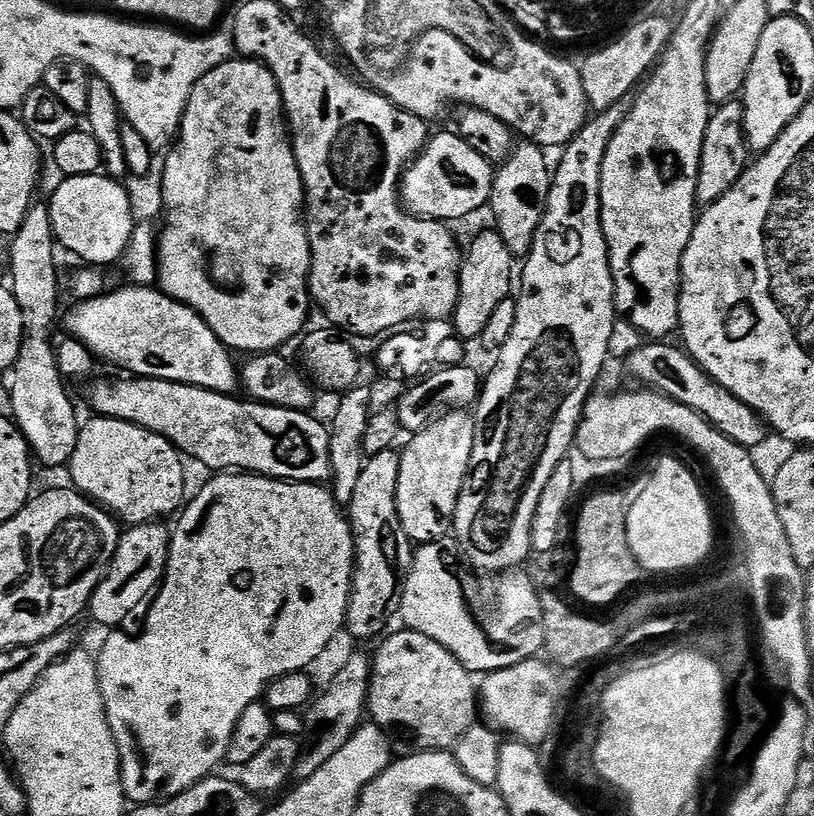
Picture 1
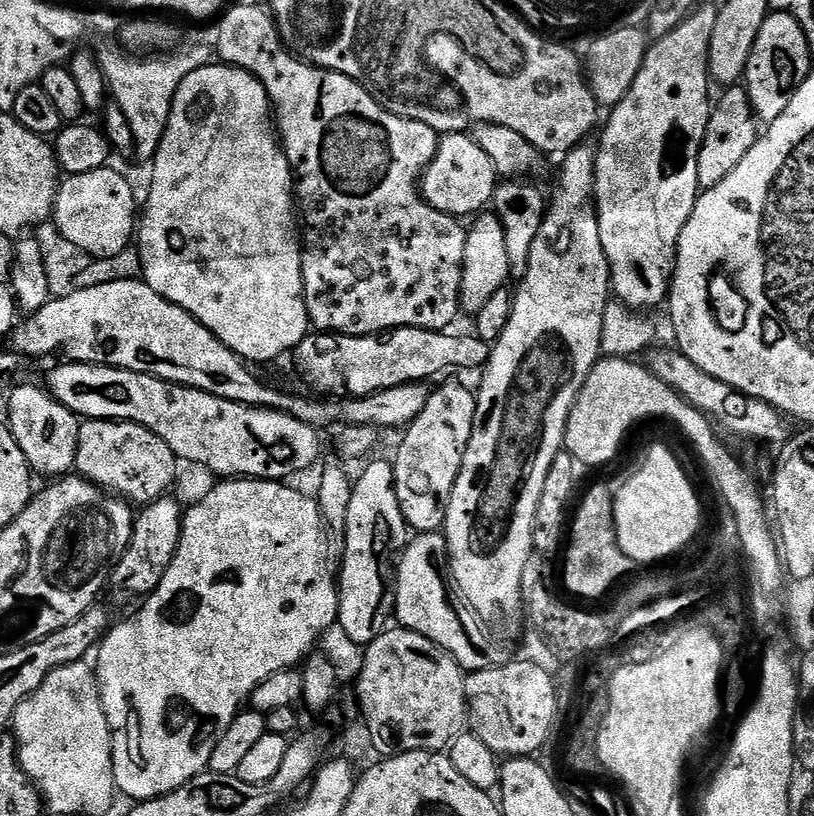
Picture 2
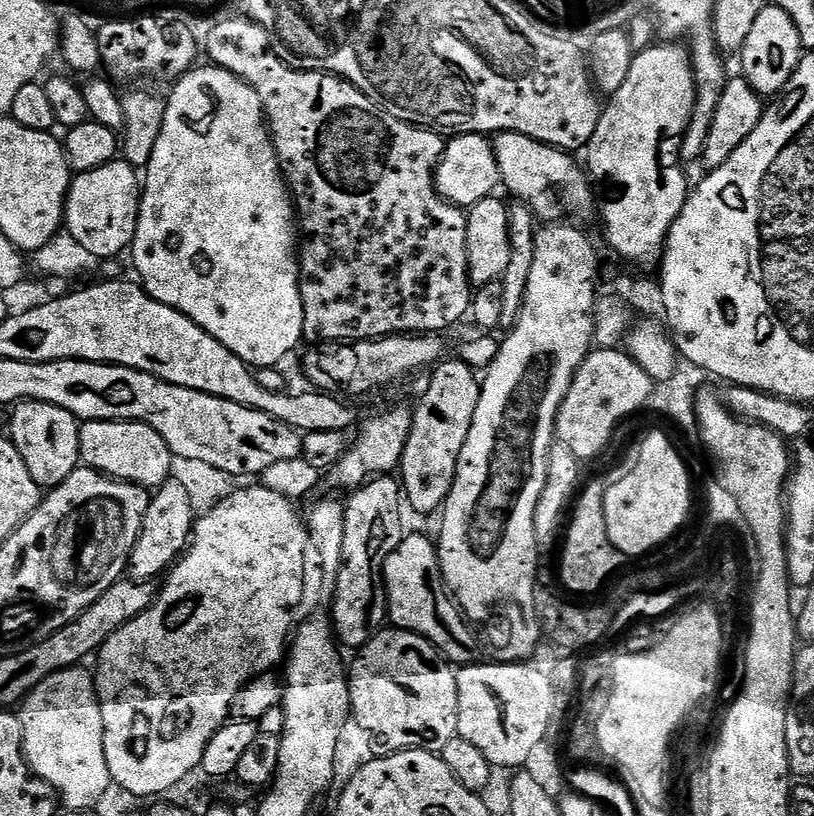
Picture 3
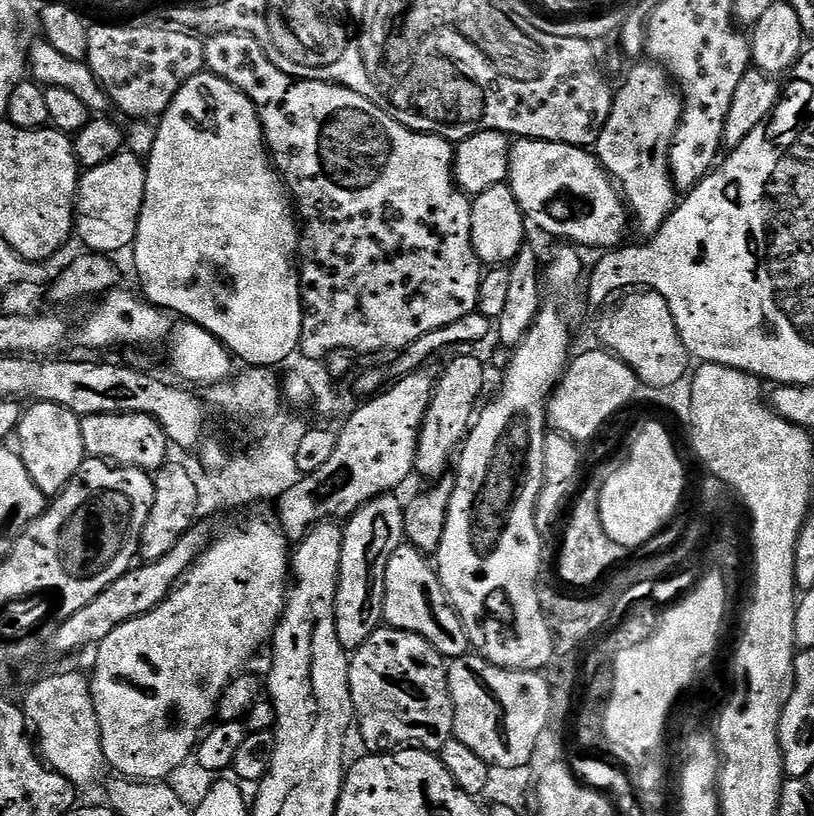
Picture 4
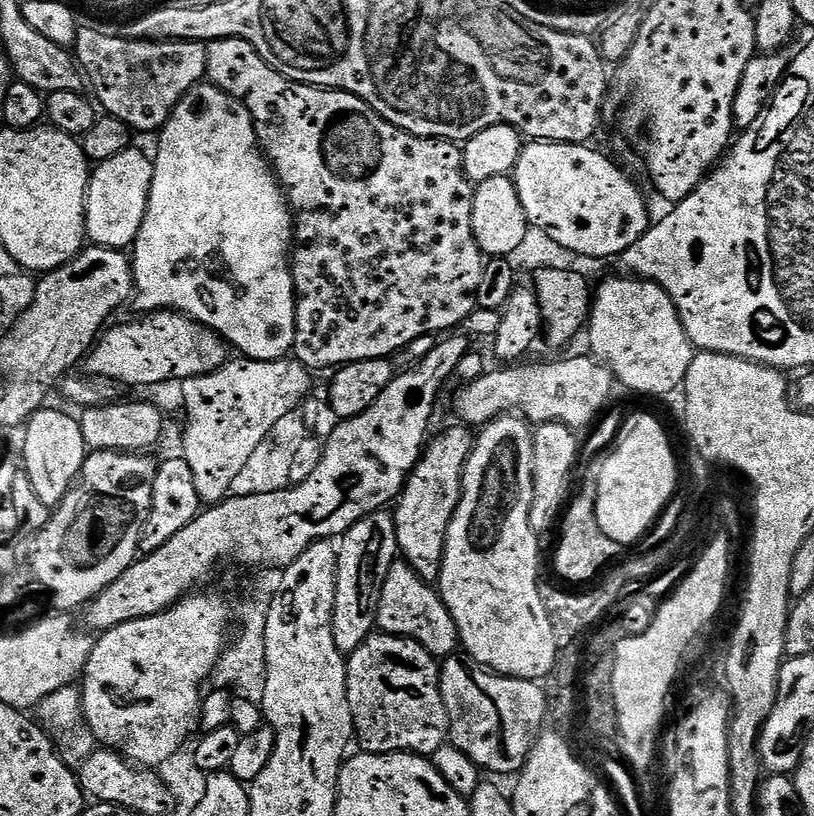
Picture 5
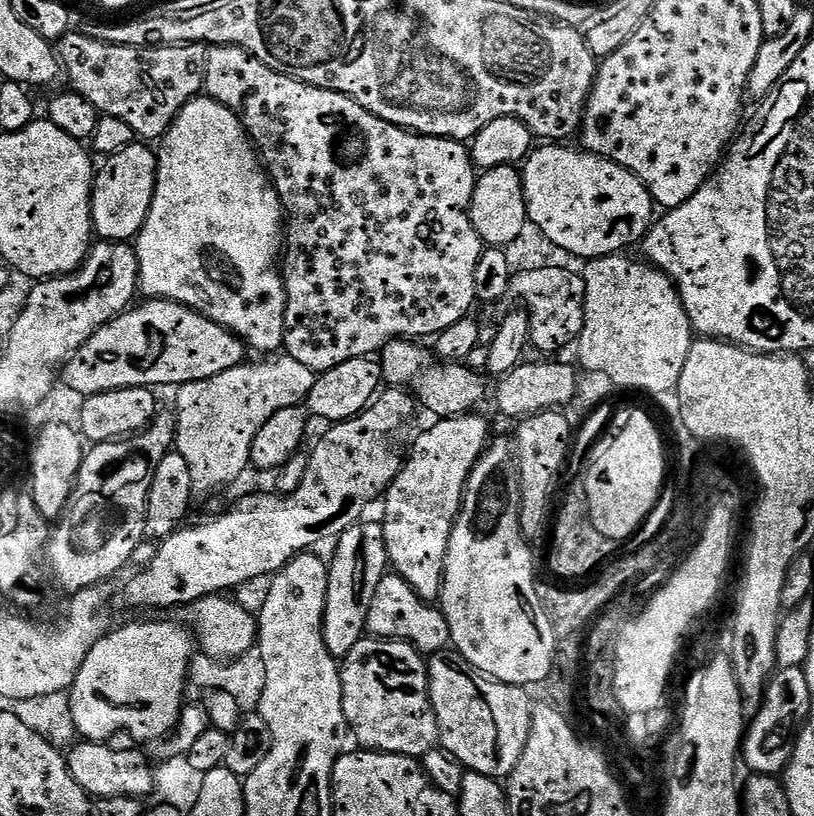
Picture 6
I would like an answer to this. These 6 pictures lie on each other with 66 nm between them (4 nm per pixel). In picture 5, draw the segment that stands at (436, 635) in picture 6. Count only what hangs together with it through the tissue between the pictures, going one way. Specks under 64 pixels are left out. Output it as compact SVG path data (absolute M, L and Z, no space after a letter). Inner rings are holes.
M403 562L393 563L386 575L384 584L380 587L380 601L376 603L375 627L381 633L389 636L404 636L407 640L416 640L433 658L447 658L457 651L460 635L456 632L454 620L444 606L444 599L431 583L420 579L420 575Z

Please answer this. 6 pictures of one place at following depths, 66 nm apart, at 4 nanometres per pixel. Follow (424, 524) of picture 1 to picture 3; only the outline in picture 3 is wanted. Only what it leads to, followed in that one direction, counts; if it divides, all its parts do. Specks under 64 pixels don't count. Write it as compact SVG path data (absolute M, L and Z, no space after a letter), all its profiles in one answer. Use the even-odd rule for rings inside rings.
M459 358L445 359L430 373L428 389L412 414L410 438L406 438L398 476L407 507L409 504L416 512L439 513L448 500L458 470L458 458L462 454L466 434L470 434L474 410L478 410L482 380L470 365Z

